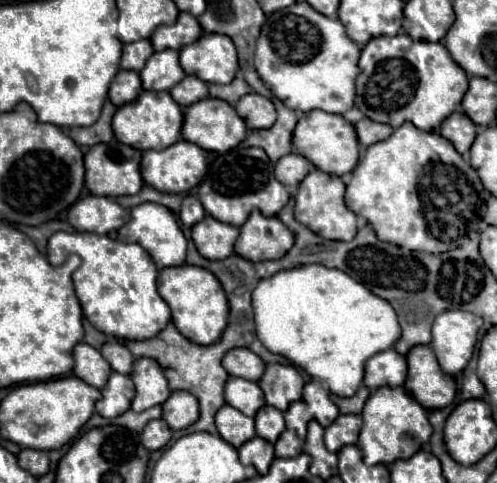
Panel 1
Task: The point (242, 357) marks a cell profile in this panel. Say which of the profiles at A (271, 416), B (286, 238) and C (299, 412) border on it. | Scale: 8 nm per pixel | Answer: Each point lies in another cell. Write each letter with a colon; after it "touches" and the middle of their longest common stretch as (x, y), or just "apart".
A: apart
B: apart
C: apart

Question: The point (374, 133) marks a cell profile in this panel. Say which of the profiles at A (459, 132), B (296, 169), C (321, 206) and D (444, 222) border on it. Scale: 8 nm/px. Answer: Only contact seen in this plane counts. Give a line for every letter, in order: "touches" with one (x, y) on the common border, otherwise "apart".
A: apart
B: apart
C: apart
D: touches (379, 140)

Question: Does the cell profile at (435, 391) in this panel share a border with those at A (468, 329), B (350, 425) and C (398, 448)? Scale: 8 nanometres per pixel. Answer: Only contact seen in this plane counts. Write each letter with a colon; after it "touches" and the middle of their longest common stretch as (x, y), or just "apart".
A: touches (439, 364)
B: apart
C: touches (415, 399)

